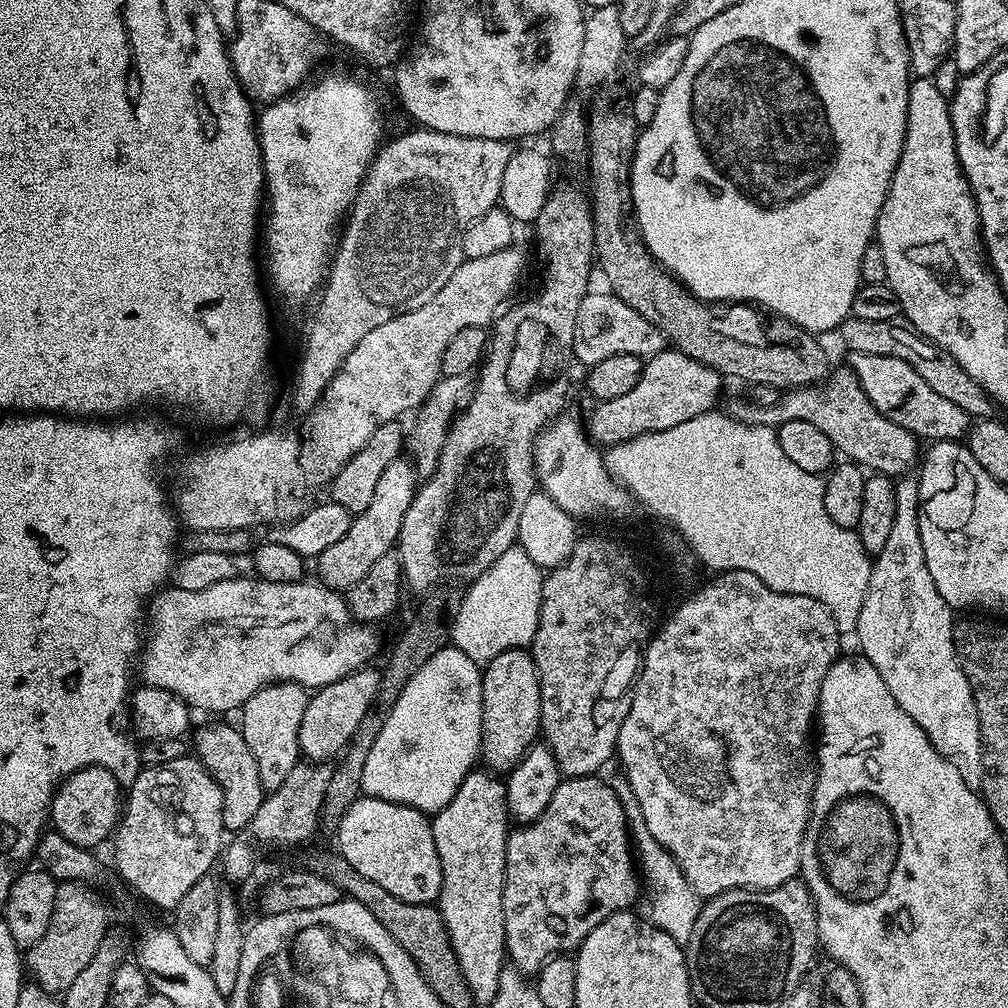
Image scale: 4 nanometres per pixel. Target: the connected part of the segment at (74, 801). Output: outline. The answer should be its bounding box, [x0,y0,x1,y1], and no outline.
[51,766,122,849]

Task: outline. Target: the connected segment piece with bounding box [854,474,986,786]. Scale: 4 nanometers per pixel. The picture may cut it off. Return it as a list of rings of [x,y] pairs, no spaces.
[[[905,474],[895,481],[894,523],[888,535],[886,546],[875,553],[868,589],[862,602],[862,614],[858,614],[855,639],[860,639],[859,651],[882,674],[886,690],[894,694],[894,702],[902,706],[922,728],[926,738],[958,770],[967,784],[976,786],[985,775],[984,747],[980,741],[978,706],[970,690],[970,682],[956,657],[956,638],[953,633],[954,609],[947,604],[938,590],[926,564],[922,537],[919,534],[919,482],[912,474]]]

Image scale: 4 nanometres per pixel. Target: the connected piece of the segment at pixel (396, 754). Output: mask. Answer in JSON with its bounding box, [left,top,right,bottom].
[360,646,482,814]

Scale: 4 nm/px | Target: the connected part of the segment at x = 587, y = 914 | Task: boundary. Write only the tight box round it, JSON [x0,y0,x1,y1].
[502,775,642,977]

